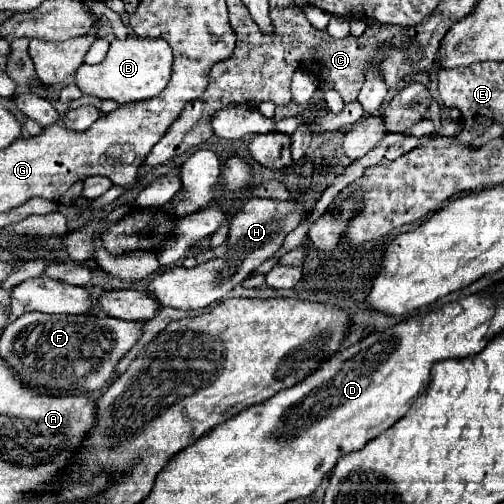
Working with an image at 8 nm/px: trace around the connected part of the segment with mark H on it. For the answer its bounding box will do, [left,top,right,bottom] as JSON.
[149,198,307,310]

